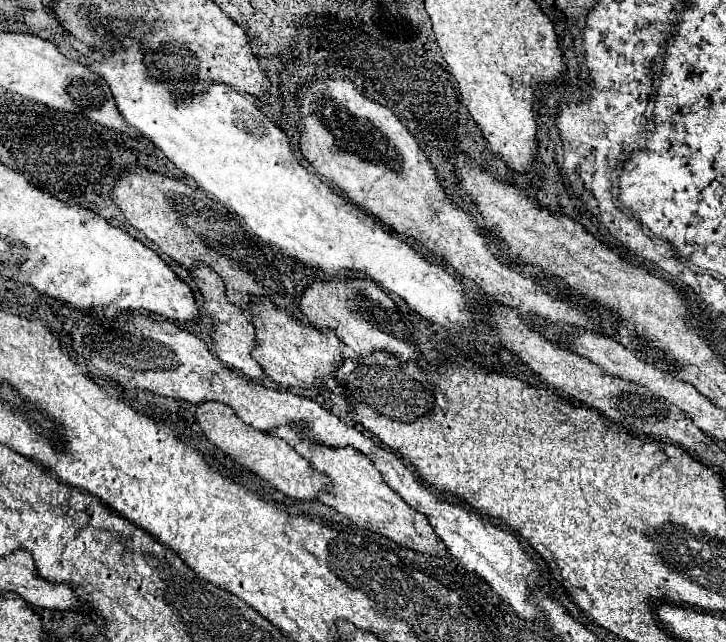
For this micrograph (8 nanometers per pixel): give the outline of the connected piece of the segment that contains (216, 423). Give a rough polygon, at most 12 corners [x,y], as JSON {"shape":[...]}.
{"shape":[[201,402],[211,444],[279,492],[313,500],[327,478],[285,440]]}

